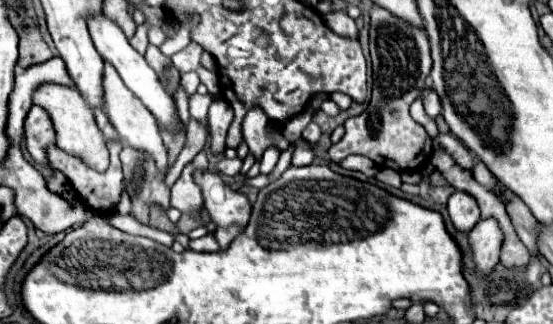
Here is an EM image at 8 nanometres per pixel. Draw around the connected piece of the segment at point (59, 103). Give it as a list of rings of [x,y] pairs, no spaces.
[[[53,82],[41,84],[33,92],[33,104],[45,108],[45,112],[49,114],[53,128],[55,128],[55,134],[57,134],[57,146],[61,150],[67,150],[69,154],[83,158],[95,170],[101,170],[101,172],[107,170],[109,154],[107,154],[105,138],[95,124],[93,110],[89,106],[85,106],[85,100],[77,88],[69,88],[69,86],[61,86],[61,84],[53,84]]]

